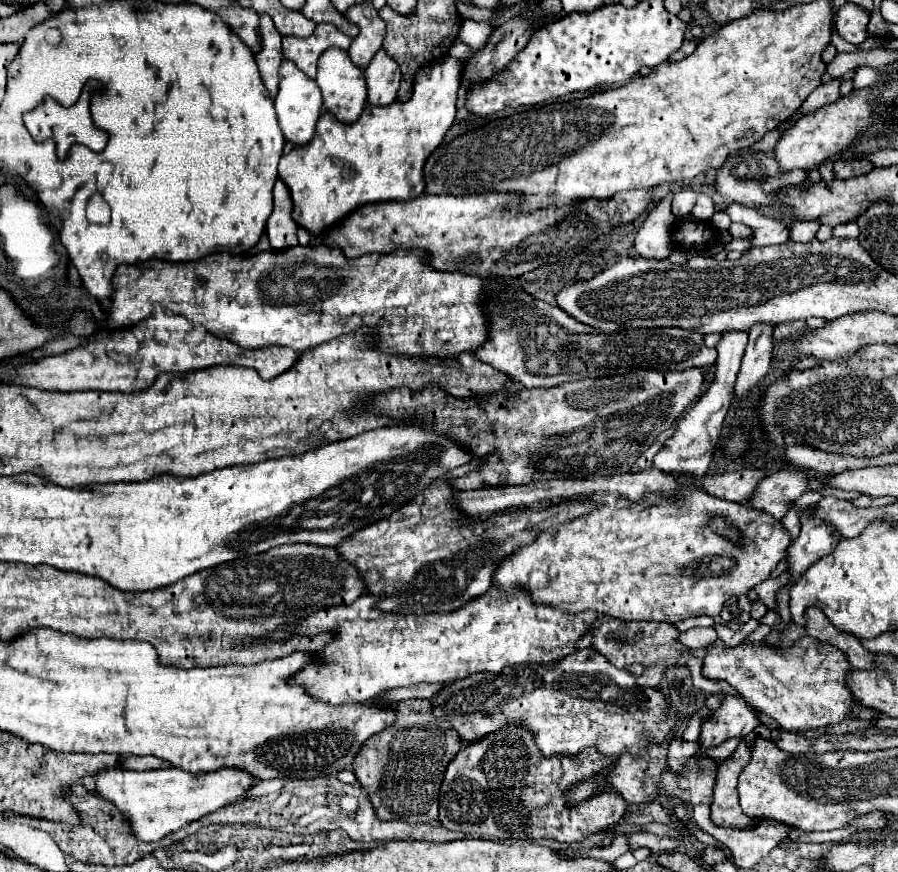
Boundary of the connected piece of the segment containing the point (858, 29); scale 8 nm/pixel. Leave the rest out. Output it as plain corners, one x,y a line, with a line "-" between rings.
845,3
835,17
835,31
849,43
863,43
867,39
869,15
859,11
859,7

